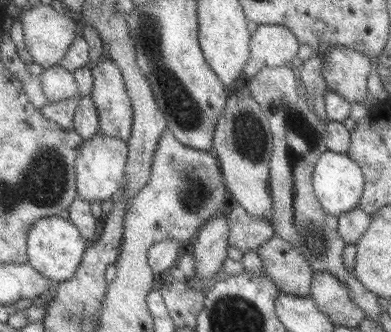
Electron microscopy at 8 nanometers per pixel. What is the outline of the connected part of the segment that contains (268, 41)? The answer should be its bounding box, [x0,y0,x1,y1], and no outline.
[243,25,298,78]

